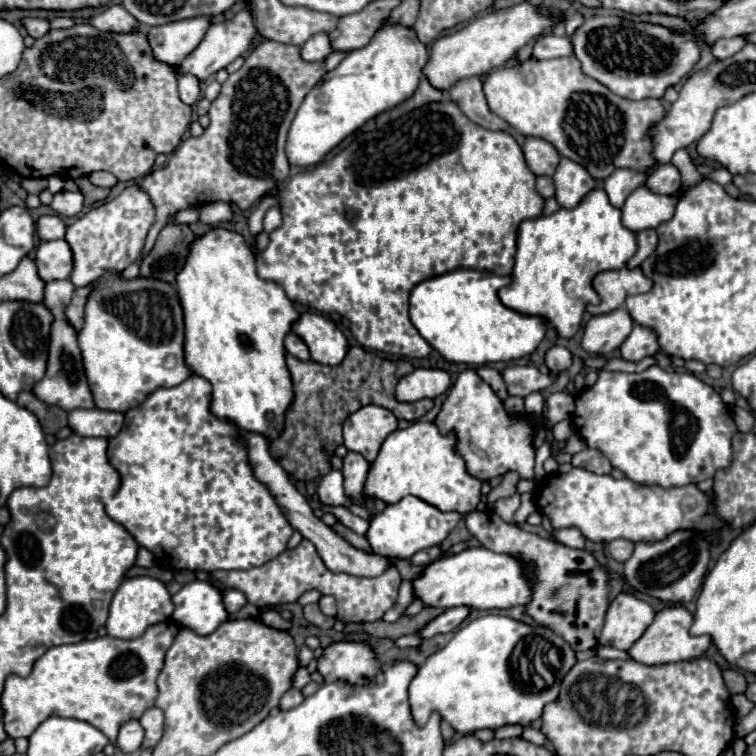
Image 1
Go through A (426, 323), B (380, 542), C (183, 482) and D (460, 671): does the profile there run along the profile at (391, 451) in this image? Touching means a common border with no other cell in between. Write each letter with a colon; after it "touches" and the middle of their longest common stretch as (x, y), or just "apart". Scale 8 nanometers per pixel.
A: apart
B: touches (427, 503)
C: apart
D: apart

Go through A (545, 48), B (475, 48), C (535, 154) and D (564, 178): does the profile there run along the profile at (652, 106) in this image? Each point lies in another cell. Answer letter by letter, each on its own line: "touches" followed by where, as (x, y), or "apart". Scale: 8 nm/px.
A: touches (551, 58)
B: touches (494, 69)
C: touches (547, 141)
D: touches (583, 167)

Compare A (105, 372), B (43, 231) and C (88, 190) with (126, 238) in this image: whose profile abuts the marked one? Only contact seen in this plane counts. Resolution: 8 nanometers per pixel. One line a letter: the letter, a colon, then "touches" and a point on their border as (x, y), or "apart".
A: touches (103, 275)
B: touches (65, 230)
C: touches (98, 203)

